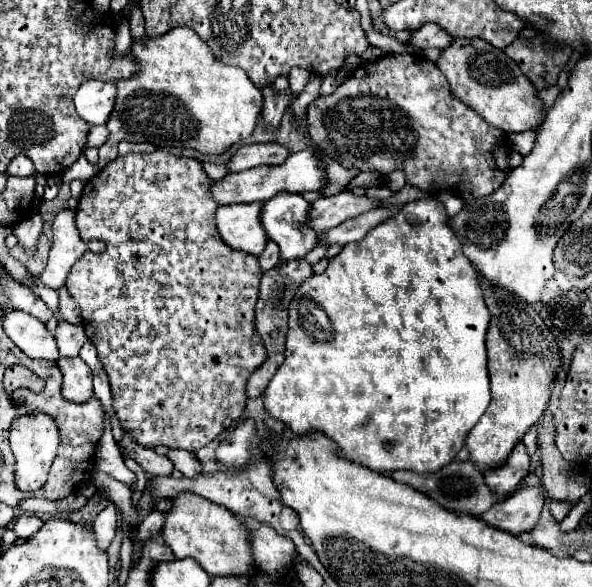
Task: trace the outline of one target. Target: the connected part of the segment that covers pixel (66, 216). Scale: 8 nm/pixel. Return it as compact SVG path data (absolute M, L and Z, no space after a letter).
M61 210L53 220L53 246L49 252L49 262L45 272L39 276L45 286L59 290L71 266L87 252L87 250L101 253L105 250L105 243L92 240L85 244L79 238L77 226L75 226L75 212L73 210Z

